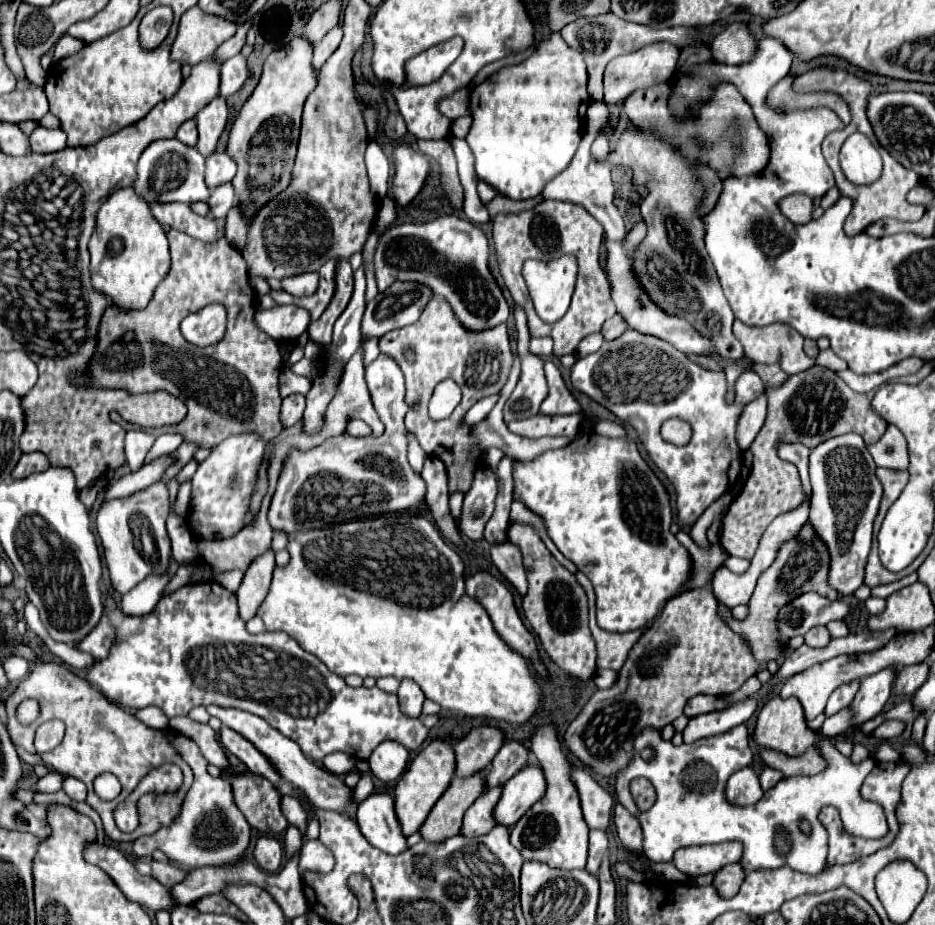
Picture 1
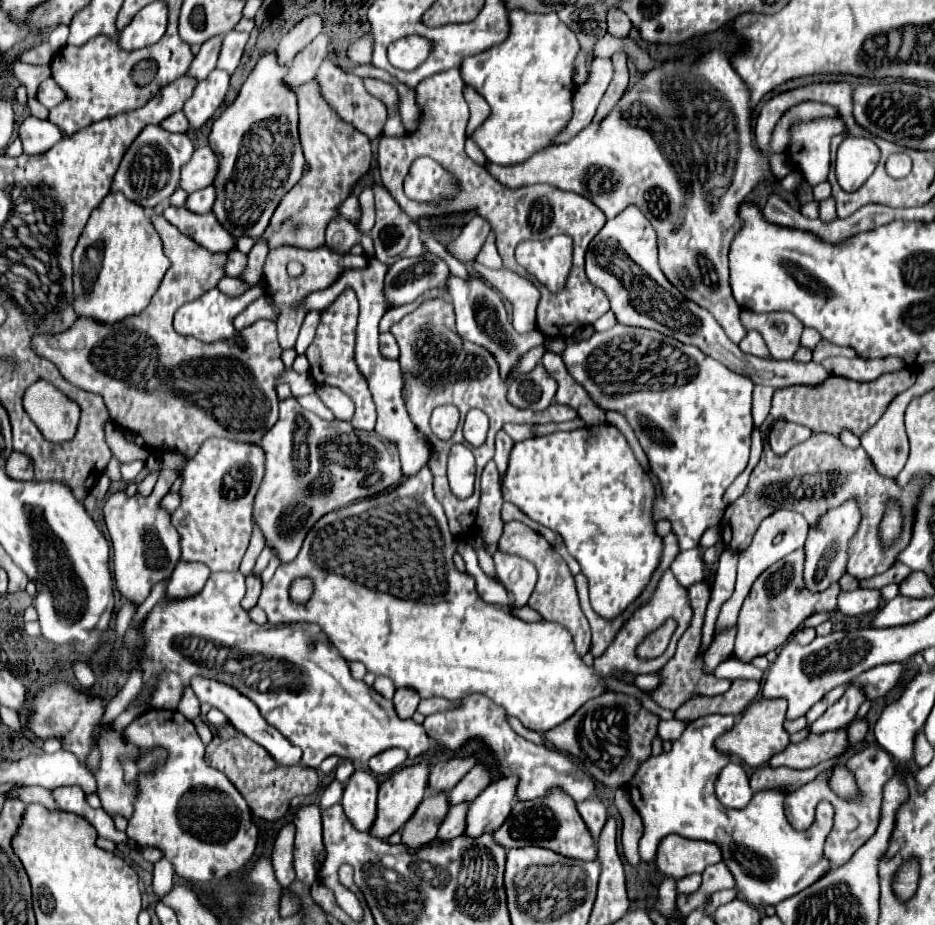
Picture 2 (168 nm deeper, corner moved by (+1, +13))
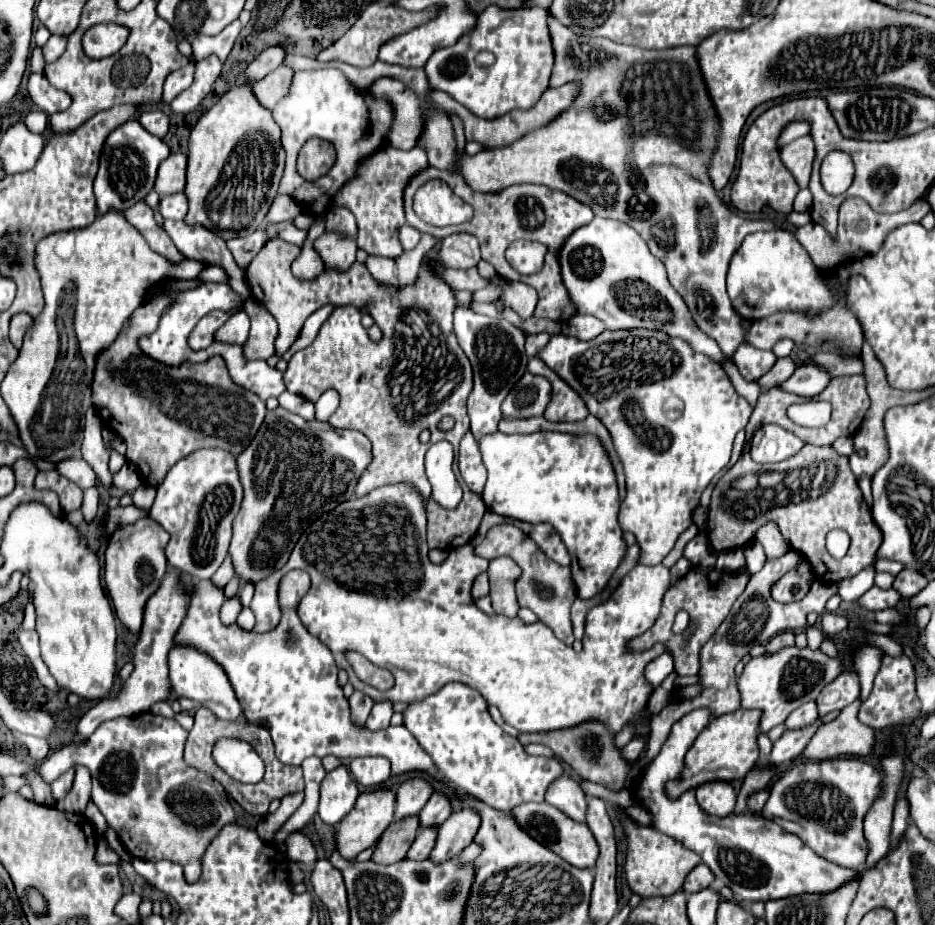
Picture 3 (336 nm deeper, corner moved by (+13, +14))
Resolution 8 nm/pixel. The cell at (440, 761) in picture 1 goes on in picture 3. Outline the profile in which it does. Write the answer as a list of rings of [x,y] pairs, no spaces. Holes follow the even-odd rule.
[[[378,788],[378,790],[362,792],[356,800],[356,806],[350,810],[350,816],[346,816],[346,820],[342,820],[342,824],[336,830],[338,852],[346,860],[354,860],[362,850],[376,844],[378,838],[382,836],[382,832],[394,820],[394,810],[396,810],[396,794],[390,788]]]

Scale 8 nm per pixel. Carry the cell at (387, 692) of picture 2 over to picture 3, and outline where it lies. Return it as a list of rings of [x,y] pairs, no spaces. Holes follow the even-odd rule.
[[[354,692],[350,696],[350,708],[352,708],[352,718],[358,722],[358,724],[364,724],[364,720],[368,718],[370,710],[372,710],[372,698],[366,696],[364,692]]]

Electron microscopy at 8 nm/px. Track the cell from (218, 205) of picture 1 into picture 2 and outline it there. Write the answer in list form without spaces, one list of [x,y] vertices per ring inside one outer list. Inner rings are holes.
[[[210,185],[210,187],[202,189],[202,191],[194,191],[194,193],[190,193],[188,199],[186,199],[186,205],[184,205],[184,207],[190,209],[192,213],[202,215],[202,213],[208,213],[208,211],[212,209],[212,205],[214,205],[214,197],[216,197],[216,193],[214,193],[214,187]]]

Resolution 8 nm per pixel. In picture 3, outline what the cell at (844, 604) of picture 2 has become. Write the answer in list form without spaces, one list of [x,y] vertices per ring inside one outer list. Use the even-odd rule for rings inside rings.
[[[872,586],[868,592],[864,592],[864,596],[860,596],[854,604],[858,608],[864,608],[864,610],[870,610],[870,612],[876,612],[876,610],[886,610],[886,608],[894,608],[898,604],[900,596],[898,592],[892,592],[890,590],[882,590],[878,586]]]

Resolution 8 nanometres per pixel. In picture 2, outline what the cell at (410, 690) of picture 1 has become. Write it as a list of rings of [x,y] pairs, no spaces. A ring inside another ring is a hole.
[[[396,689],[392,703],[400,719],[410,719],[420,703],[420,697],[414,689]]]

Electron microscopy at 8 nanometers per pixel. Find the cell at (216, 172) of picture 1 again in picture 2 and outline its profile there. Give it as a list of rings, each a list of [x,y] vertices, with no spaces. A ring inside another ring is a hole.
[[[200,147],[194,151],[192,159],[182,167],[180,187],[186,193],[194,193],[198,189],[204,189],[214,181],[218,173],[218,159],[212,153],[210,147]]]

